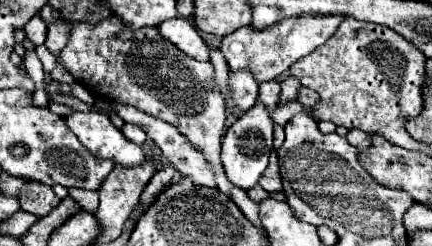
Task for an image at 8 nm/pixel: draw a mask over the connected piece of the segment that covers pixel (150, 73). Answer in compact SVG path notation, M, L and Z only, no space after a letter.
M109 16L97 24L77 22L71 32L69 44L57 56L57 62L99 100L111 100L125 106L133 106L149 116L161 118L173 124L181 134L189 138L193 146L199 146L217 176L217 188L227 194L245 218L263 230L259 224L259 204L255 204L245 190L239 190L223 174L219 160L221 136L225 128L225 102L213 82L211 62L197 62L167 42L157 28L145 26L131 30L119 16Z

